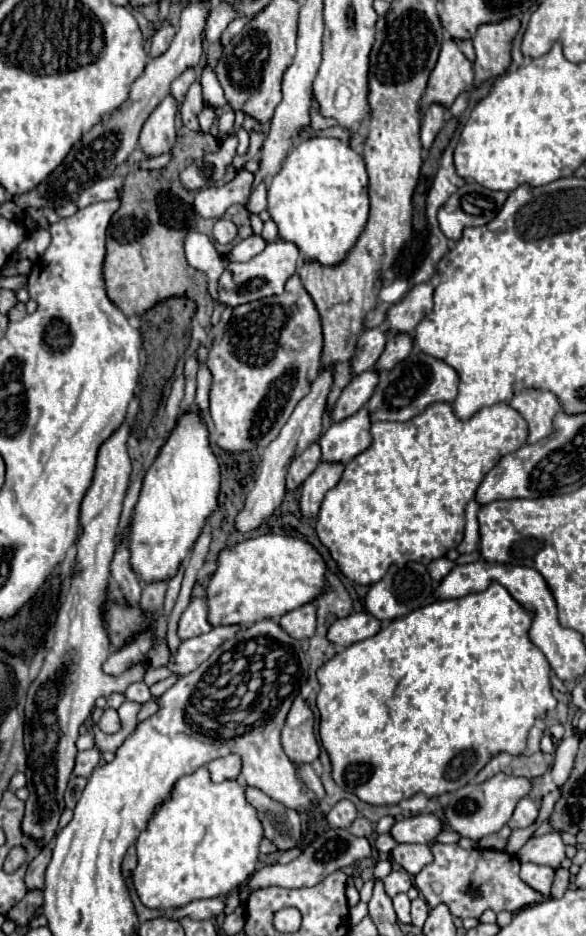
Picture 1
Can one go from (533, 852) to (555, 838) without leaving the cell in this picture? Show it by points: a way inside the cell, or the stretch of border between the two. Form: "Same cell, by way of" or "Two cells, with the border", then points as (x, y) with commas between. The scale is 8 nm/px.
Same cell, by way of (544, 844)

